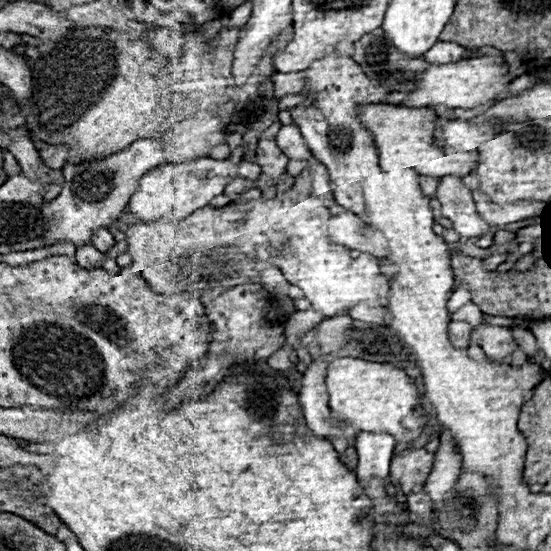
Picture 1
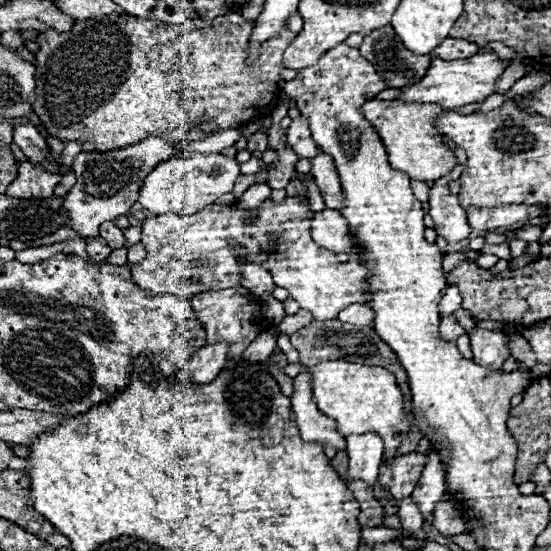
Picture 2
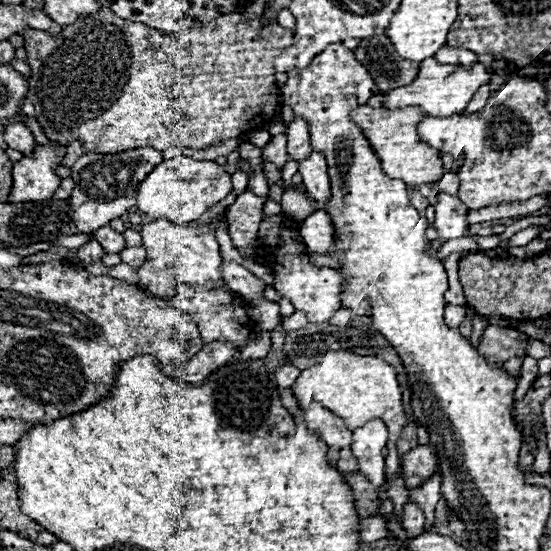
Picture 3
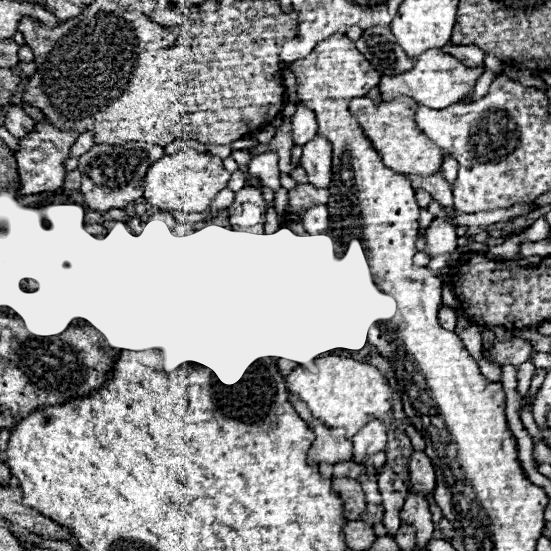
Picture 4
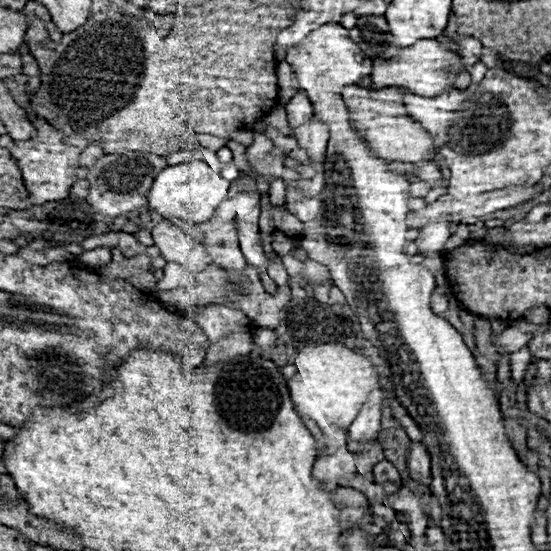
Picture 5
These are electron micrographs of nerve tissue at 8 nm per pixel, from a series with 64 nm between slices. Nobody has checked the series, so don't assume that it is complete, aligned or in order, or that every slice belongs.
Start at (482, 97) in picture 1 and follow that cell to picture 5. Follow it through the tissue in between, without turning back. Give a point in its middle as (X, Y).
(420, 67)

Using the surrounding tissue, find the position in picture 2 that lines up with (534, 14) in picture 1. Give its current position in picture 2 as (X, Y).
(544, 10)

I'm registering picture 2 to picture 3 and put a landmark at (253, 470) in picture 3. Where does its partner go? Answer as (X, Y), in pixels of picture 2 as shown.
(257, 463)

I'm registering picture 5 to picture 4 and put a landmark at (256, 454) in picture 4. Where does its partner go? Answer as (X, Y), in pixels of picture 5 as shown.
(261, 465)

